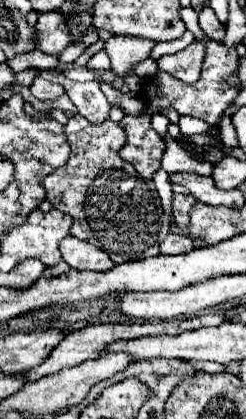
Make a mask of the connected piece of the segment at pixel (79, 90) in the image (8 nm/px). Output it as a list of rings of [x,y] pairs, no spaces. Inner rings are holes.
[[[48,69],[41,70],[40,75],[49,81],[60,84],[66,90],[68,98],[72,100],[72,104],[78,108],[78,114],[84,116],[86,120],[98,124],[108,118],[110,104],[108,104],[106,96],[102,94],[98,82],[84,82],[84,84],[72,82],[63,75],[53,74]]]

